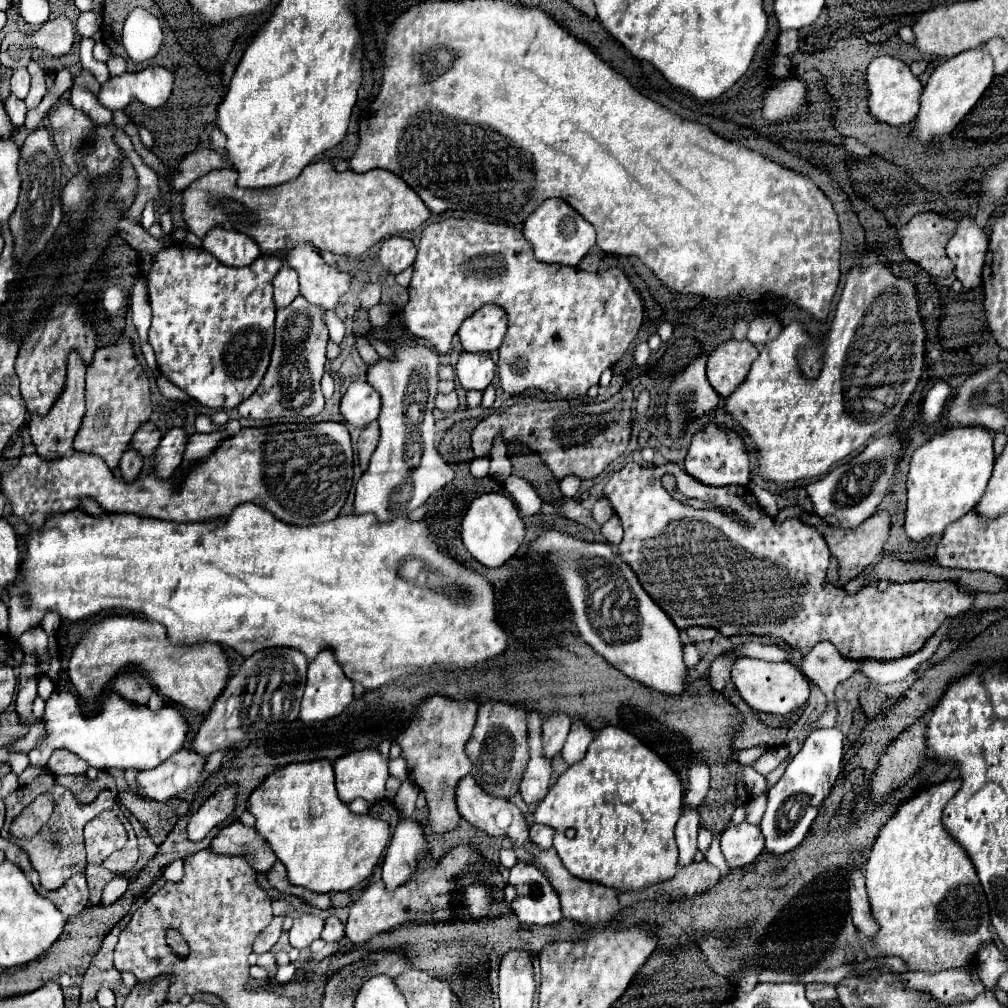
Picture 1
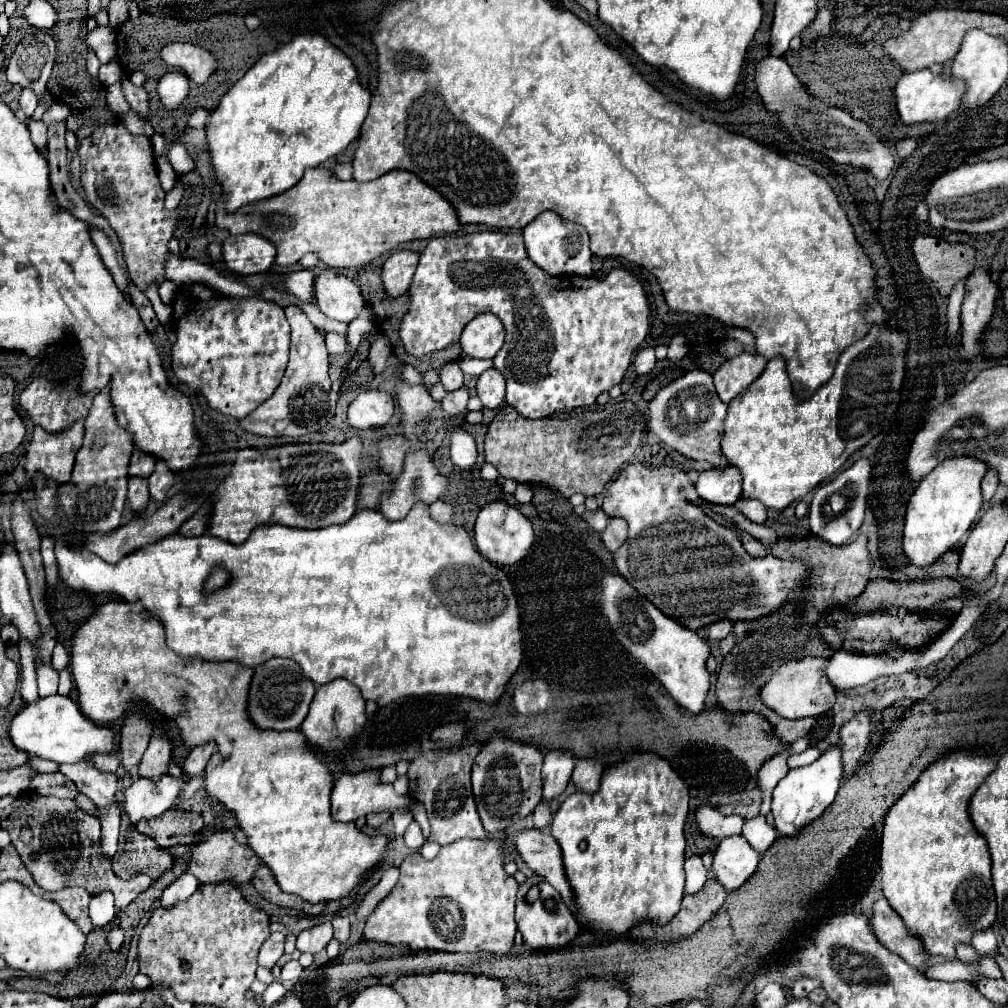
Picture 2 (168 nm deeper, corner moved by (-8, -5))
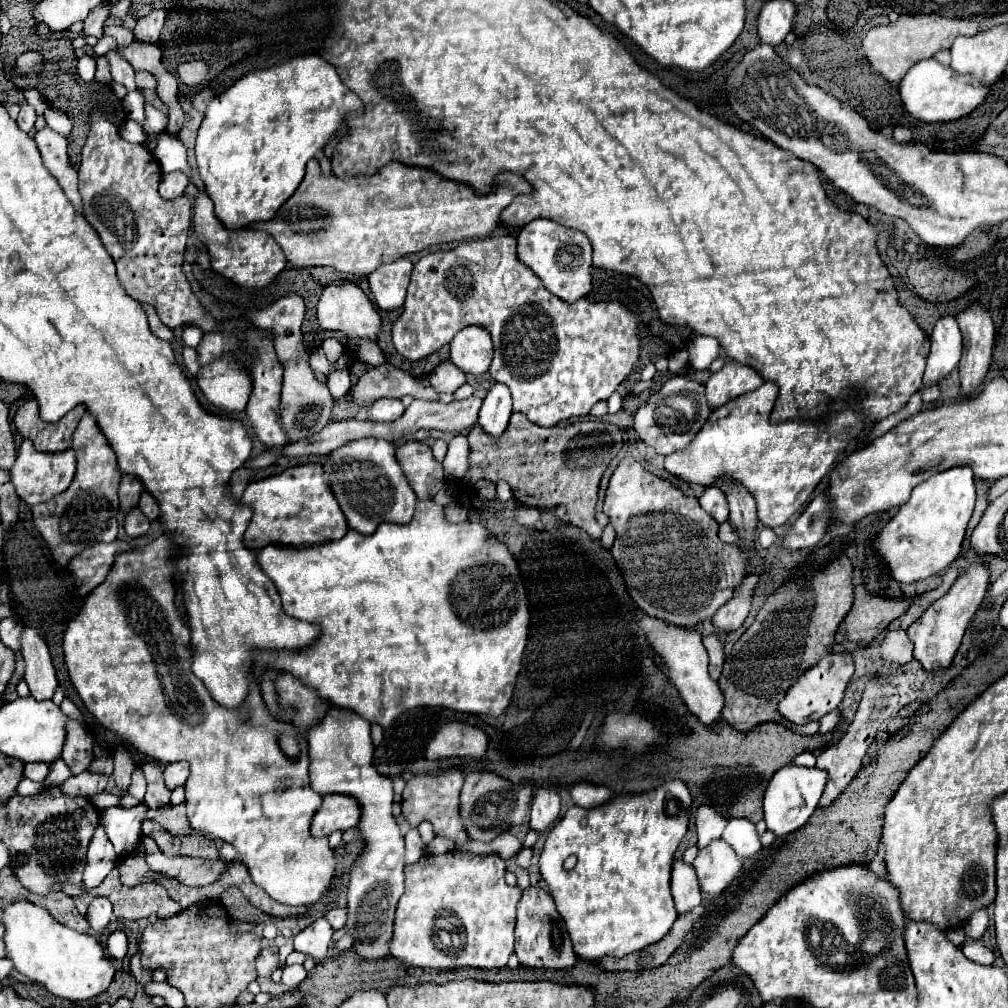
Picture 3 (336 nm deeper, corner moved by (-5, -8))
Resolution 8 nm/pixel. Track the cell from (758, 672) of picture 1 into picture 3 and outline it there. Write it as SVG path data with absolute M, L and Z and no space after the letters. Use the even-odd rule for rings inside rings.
M827 654L813 668L809 668L783 696L779 702L779 714L791 724L807 724L811 720L821 720L825 714L833 712L843 700L845 686L853 676L851 654Z

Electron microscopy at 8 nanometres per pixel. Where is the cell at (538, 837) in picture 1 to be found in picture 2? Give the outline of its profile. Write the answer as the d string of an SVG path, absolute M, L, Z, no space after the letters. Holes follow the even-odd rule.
M542 801L536 811L534 811L534 827L536 829L544 829L548 823L552 820L552 815L550 815L550 809L548 809L548 803Z

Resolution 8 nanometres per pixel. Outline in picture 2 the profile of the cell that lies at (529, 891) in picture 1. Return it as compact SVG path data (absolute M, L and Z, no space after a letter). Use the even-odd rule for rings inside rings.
M534 875L530 879L526 879L526 883L520 885L518 889L518 903L516 903L516 923L518 923L518 931L522 933L524 943L534 949L534 951L558 951L564 949L572 943L572 939L580 933L580 923L574 917L574 911L568 909L568 905L564 905L560 893L542 877ZM538 887L540 895L536 901L528 901L526 893Z

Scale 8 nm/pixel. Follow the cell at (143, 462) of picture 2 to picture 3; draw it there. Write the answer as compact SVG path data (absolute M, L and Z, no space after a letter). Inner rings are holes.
M123 474L121 476L121 486L119 486L119 500L121 500L121 510L127 512L129 508L137 506L139 496L143 492L143 484L137 476L133 474Z

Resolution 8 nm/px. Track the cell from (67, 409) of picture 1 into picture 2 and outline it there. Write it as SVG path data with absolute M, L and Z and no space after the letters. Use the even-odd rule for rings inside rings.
M76 421L64 433L46 433L36 427L26 453L26 473L32 477L38 471L56 483L68 483L74 467L74 457L82 445L84 421Z

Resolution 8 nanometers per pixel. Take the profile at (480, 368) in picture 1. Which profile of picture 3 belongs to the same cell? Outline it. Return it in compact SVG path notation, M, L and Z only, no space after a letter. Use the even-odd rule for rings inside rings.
M495 382L483 400L477 422L485 432L499 436L501 432L505 432L509 416L511 416L511 392L505 384Z

